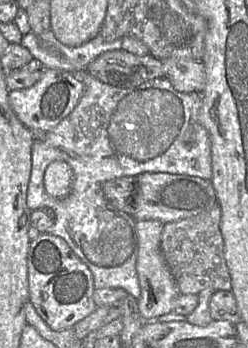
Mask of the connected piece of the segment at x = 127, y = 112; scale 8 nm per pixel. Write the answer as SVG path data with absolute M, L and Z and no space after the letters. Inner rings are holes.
M84 69L73 74L84 85L83 95L74 110L47 132L45 140L33 142L27 207L31 211L47 207L53 210L54 224L47 233L64 239L79 259L87 265L93 275L95 289L120 288L138 300L141 288L136 270L137 221L133 216L116 209L105 198L102 186L108 180L137 176L145 172L184 174L211 180L210 138L207 130L197 122L197 112L202 104L201 94L179 92L166 77L155 78L132 88L120 88L103 83ZM56 160L68 163L74 174L72 189L62 199L50 196L43 183L47 166Z

